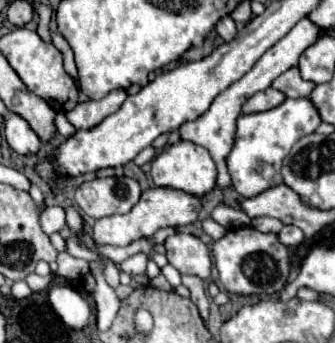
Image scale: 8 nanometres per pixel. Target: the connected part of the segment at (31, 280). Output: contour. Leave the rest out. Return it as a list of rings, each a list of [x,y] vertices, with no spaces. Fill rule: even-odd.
[[[32,273],[32,275],[28,275],[26,277],[26,283],[30,285],[30,289],[32,291],[44,291],[48,285],[50,285],[50,281],[54,279],[54,275],[50,273],[50,275],[46,275],[46,277],[40,277],[40,275],[36,275],[36,273]]]

